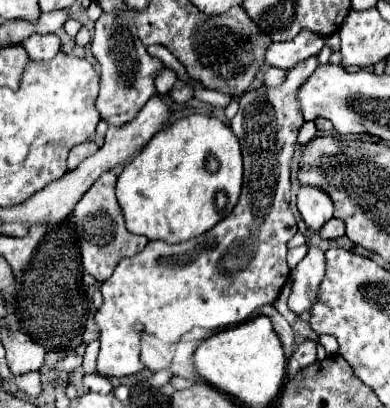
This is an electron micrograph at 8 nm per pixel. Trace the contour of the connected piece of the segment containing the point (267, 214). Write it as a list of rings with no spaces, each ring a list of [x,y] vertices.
[[[318,57],[308,59],[300,63],[300,67],[292,69],[282,85],[272,89],[252,87],[242,95],[240,111],[230,123],[232,131],[240,139],[244,155],[244,187],[238,207],[232,211],[232,215],[222,219],[216,227],[212,227],[208,233],[200,237],[192,237],[176,245],[168,245],[164,241],[150,241],[138,255],[122,259],[114,275],[100,287],[104,303],[96,313],[96,319],[100,321],[98,325],[102,325],[104,321],[108,323],[110,319],[118,319],[126,325],[140,327],[144,326],[144,323],[152,323],[148,319],[168,319],[168,323],[172,323],[176,331],[184,333],[194,327],[220,331],[244,323],[256,309],[276,301],[280,289],[284,287],[290,275],[286,267],[286,245],[288,239],[298,231],[296,219],[290,209],[290,165],[296,151],[296,135],[304,125],[304,117],[296,101],[296,95],[316,67]]]

